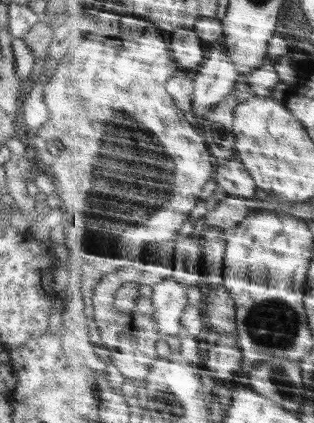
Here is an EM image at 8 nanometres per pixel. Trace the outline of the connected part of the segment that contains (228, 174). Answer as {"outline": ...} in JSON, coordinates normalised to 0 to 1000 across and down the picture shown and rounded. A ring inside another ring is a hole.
{"outline":[[[764,371],[739,374],[739,381],[707,383],[694,404],[694,433],[726,447],[739,461],[764,461],[764,466],[809,466],[815,461],[815,428],[796,414],[796,404],[783,400],[783,390],[771,385]]]}

